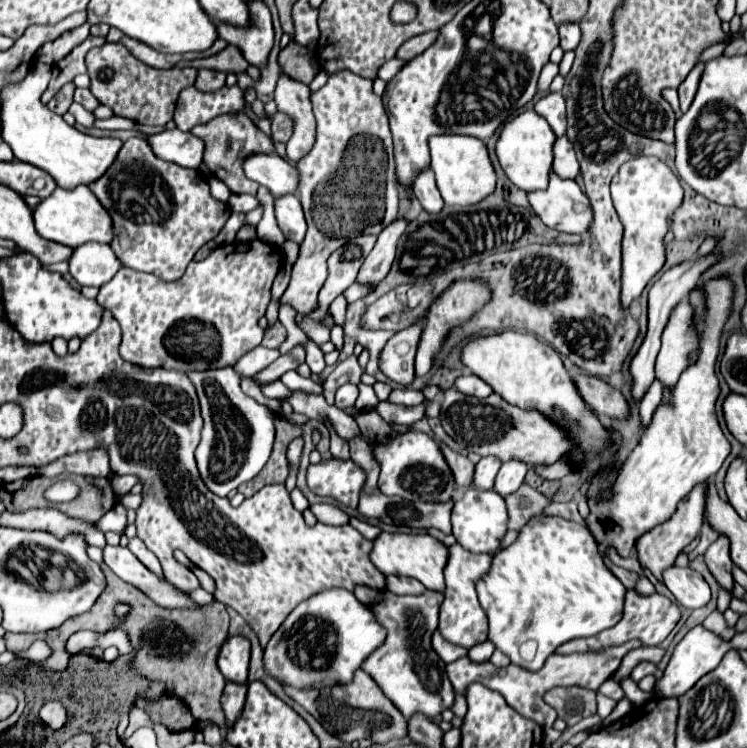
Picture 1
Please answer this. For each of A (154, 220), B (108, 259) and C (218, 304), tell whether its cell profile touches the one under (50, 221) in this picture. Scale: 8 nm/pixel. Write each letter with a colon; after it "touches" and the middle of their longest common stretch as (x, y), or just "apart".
A: touches (105, 210)
B: touches (90, 241)
C: apart

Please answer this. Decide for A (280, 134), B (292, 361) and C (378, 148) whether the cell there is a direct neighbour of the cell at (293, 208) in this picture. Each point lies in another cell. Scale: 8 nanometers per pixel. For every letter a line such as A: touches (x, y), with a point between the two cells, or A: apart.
A: apart
B: apart
C: touches (304, 217)

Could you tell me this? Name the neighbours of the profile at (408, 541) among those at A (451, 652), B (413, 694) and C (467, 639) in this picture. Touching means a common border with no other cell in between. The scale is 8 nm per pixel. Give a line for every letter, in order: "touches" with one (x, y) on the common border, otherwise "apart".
A: apart
B: touches (434, 590)
C: touches (444, 568)

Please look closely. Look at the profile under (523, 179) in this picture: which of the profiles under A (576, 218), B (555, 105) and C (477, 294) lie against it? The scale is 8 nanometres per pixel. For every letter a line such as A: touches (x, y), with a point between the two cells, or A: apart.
A: touches (545, 185)
B: touches (546, 121)
C: apart

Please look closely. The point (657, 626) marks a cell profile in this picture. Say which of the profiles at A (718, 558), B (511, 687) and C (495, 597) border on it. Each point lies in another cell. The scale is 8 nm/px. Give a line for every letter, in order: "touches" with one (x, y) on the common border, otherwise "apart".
A: apart
B: touches (600, 648)
C: touches (599, 631)

